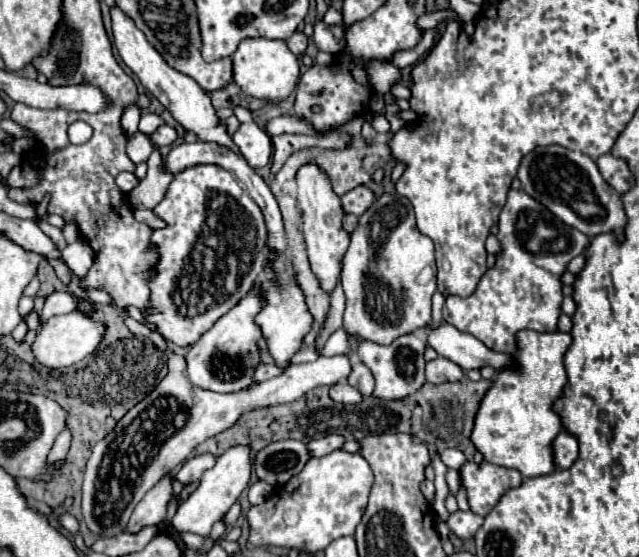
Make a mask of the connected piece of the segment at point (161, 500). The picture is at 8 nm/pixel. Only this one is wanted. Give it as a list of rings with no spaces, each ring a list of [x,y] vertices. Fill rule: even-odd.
[[[166,474],[152,490],[146,492],[146,496],[140,500],[140,504],[136,506],[136,510],[130,516],[128,522],[128,532],[138,532],[140,528],[152,524],[158,526],[166,520],[166,512],[168,512],[168,504],[172,500],[174,492],[174,478],[170,474]]]

